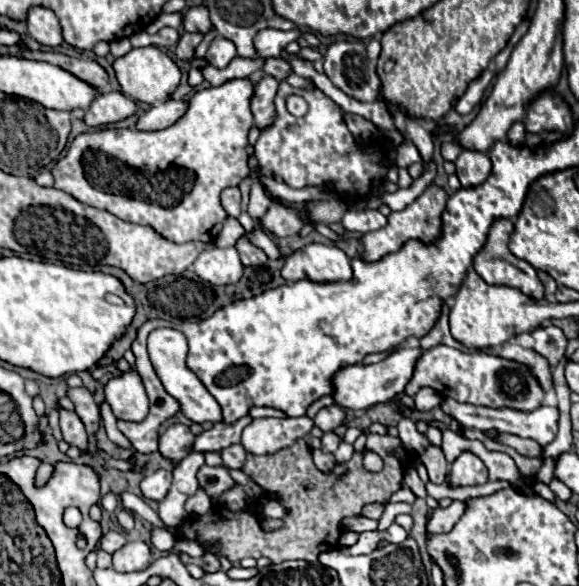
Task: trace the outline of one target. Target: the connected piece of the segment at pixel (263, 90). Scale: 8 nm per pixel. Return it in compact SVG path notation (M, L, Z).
M265 76L255 86L255 96L251 102L251 110L255 116L255 126L259 130L265 130L275 120L275 94L277 94L279 82L273 76Z

